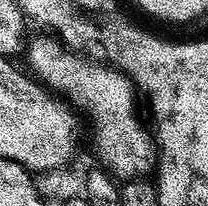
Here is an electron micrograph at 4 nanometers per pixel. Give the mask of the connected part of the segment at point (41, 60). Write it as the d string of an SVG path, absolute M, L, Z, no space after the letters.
M48 35L40 36L44 37L38 38L33 45L31 42L26 49L32 63L31 72L47 88L66 98L92 119L92 127L96 131L96 147L101 159L105 161L103 164L120 179L143 178L150 174L148 172L151 169L153 172L157 164L154 137L149 126L145 122L144 126L136 118L138 97L132 82L114 68L102 63L91 63L69 51L59 40Z

